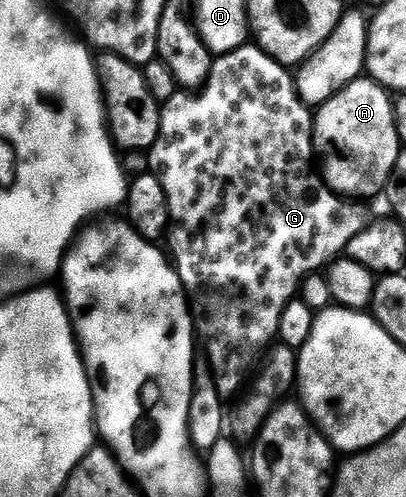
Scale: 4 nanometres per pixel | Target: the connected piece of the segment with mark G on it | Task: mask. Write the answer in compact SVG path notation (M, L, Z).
M245 46L227 52L225 56L213 59L212 69L208 75L208 83L195 94L188 90L177 90L170 102L162 105L160 110L160 129L158 138L152 148L147 149L147 167L152 175L162 182L162 190L166 190L166 202L170 206L170 223L166 237L167 251L170 259L184 283L184 291L188 293L188 302L194 317L194 327L202 354L209 360L214 386L224 402L230 401L231 396L241 395L240 387L252 368L256 359L261 359L262 353L277 339L282 322L282 310L290 301L297 299L300 284L312 272L327 269L333 260L347 253L348 243L366 227L363 203L353 202L340 193L335 192L318 171L316 147L312 141L312 121L314 112L309 105L302 102L296 93L296 81L291 71L284 69L285 65L275 56L266 54L263 47Z

